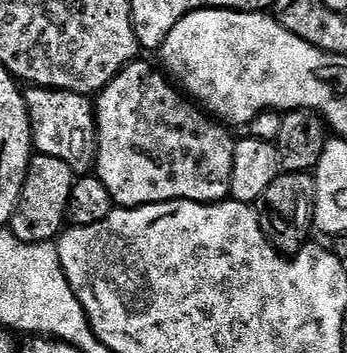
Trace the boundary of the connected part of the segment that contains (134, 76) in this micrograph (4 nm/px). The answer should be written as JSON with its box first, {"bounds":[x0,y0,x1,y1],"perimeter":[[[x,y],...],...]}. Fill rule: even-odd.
{"bounds":[94,61,236,209],"perimeter":[[[142,61],[130,63],[112,83],[98,92],[99,155],[95,159],[94,170],[105,189],[109,189],[113,201],[123,209],[144,207],[150,203],[168,203],[174,199],[222,203],[231,193],[236,140],[231,139],[227,132],[230,130],[222,122],[216,121],[186,94],[176,90],[172,80],[156,67],[150,67]]]}

